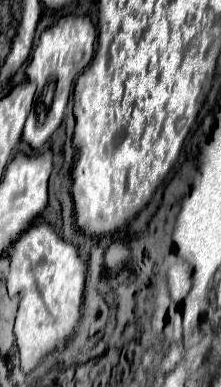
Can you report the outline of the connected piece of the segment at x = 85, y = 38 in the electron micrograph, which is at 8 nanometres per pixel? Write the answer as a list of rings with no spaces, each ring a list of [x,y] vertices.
[[[88,16],[60,18],[52,28],[48,28],[40,36],[38,46],[32,52],[32,60],[26,66],[28,80],[36,84],[36,102],[26,120],[22,140],[28,142],[32,148],[40,148],[42,144],[46,144],[46,140],[62,124],[74,80],[92,62],[94,40],[96,40],[96,28]]]

